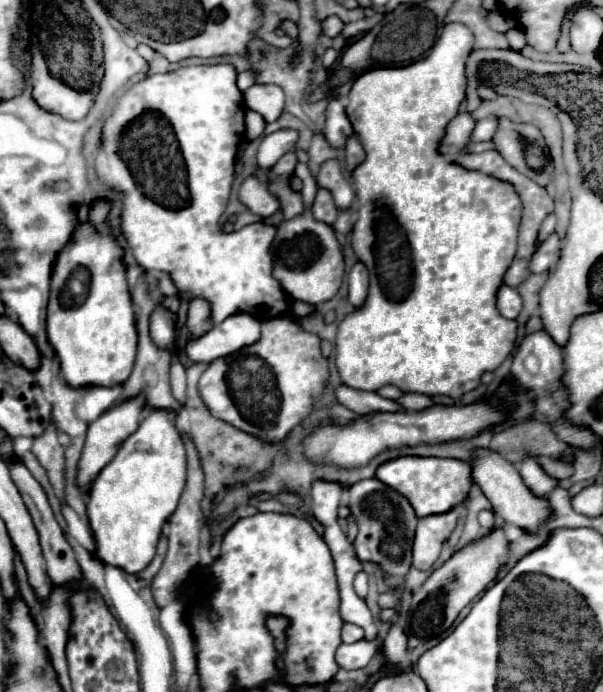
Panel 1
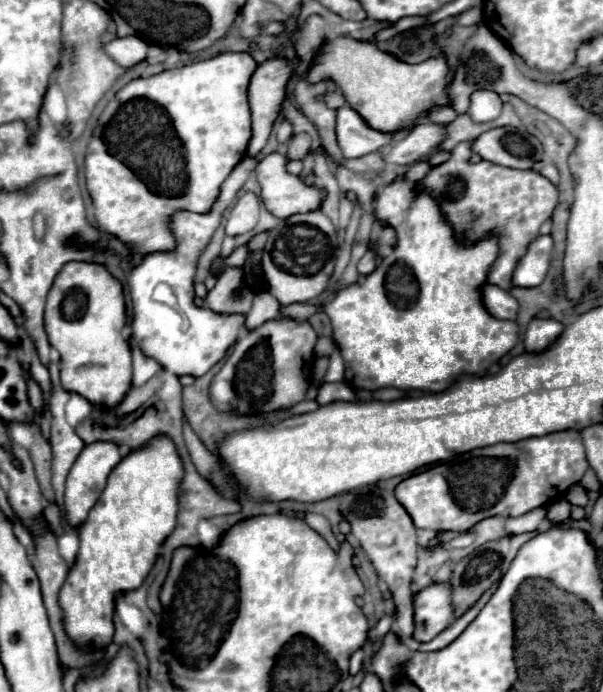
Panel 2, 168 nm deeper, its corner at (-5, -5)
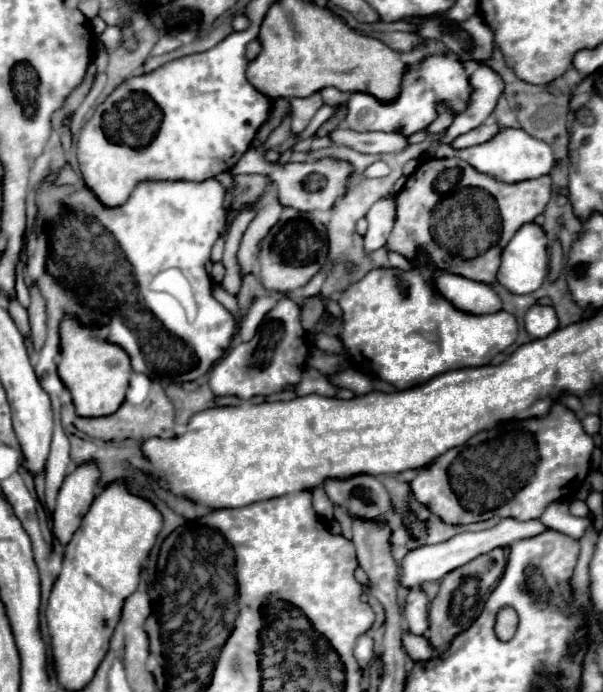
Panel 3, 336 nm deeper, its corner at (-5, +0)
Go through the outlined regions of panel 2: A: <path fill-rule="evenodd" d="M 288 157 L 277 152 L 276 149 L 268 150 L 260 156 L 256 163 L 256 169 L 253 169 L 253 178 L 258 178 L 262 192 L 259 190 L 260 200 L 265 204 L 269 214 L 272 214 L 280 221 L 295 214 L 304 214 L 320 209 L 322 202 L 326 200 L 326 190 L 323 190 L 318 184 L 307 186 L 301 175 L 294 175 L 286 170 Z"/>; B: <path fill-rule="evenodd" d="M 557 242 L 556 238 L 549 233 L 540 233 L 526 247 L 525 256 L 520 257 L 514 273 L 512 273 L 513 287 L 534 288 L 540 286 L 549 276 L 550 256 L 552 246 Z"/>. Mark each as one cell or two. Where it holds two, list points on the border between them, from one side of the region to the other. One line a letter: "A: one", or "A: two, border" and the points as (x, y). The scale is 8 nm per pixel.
A: one
B: one

